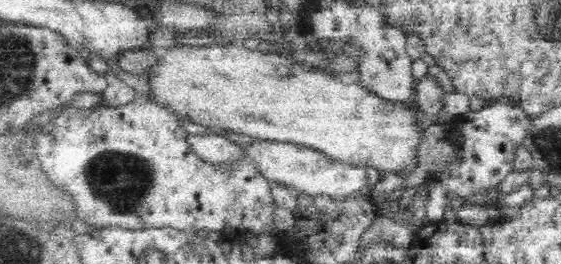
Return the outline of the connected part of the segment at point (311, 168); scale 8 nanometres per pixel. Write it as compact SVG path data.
M255 139L255 142L247 146L246 150L250 160L256 160L255 164L269 181L293 187L299 195L325 194L334 199L345 199L356 193L366 192L367 182L369 182L367 167L329 159L325 153L315 148L297 143Z

